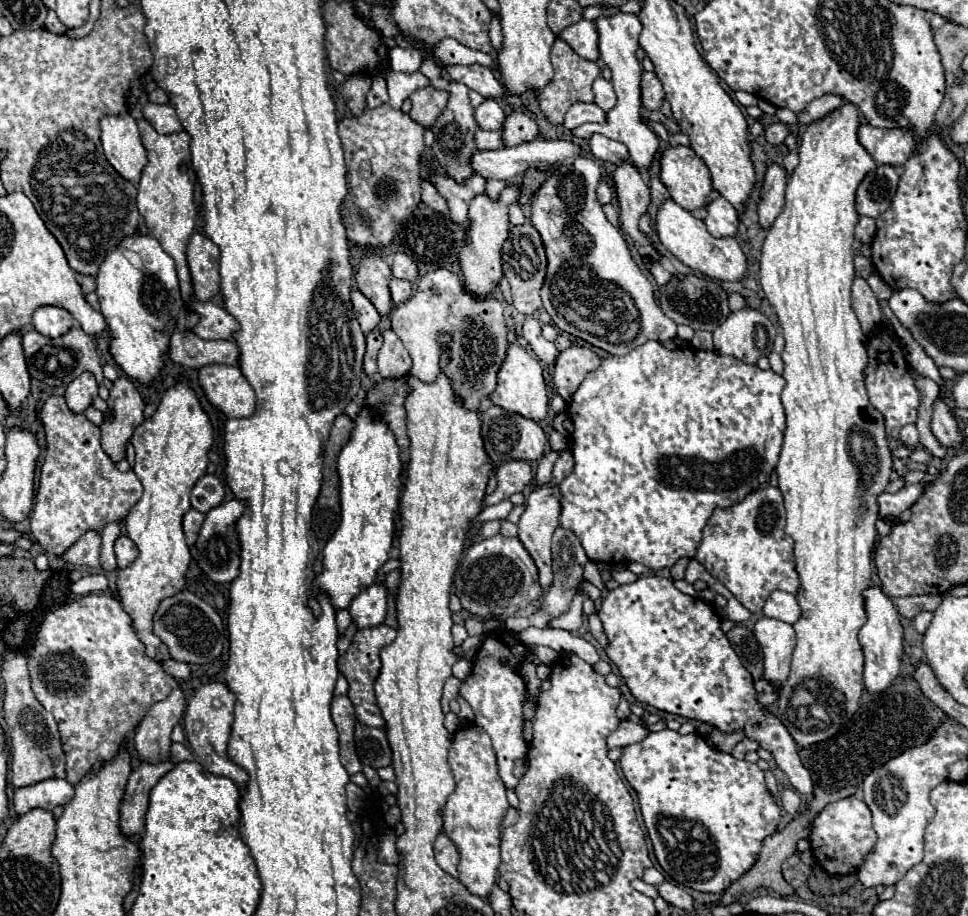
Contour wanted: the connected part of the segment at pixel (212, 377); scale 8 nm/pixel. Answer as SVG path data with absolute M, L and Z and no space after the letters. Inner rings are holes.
M207 364L197 370L207 400L229 418L245 418L255 410L255 392L237 366Z

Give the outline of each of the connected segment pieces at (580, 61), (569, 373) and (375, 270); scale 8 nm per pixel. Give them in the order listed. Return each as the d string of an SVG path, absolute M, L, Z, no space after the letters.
M555 40L553 48L551 48L551 62L553 62L553 70L555 76L553 80L545 86L545 90L537 96L539 98L539 106L545 114L545 118L551 124L563 124L563 116L567 112L567 108L573 102L593 102L593 92L591 92L591 84L597 76L601 76L601 70L595 62L589 62L581 56L577 56L565 42Z
M571 346L557 356L553 382L557 392L569 402L575 388L583 382L583 378L599 366L599 356L585 346Z
M367 252L359 268L355 272L357 288L371 300L371 304L377 308L381 316L387 316L393 308L391 294L389 294L389 282L391 282L391 268L377 252Z

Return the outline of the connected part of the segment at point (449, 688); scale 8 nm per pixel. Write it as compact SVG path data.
M451 676L447 682L445 682L445 688L443 688L443 698L441 698L441 704L443 704L443 712L447 714L449 712L449 700L455 698L459 694L459 678Z

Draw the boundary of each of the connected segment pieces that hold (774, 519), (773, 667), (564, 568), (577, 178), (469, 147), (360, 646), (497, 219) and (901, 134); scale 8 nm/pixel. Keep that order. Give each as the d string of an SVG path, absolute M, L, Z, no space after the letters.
M767 486L751 492L743 502L731 508L717 508L703 528L703 540L695 558L707 572L725 584L731 594L753 614L761 608L773 590L795 594L799 578L793 560L793 540L783 532L785 508L779 488Z
M763 616L761 620L757 620L753 632L765 658L763 678L781 688L789 674L791 654L795 648L795 630L787 622Z
M559 526L555 530L555 534L553 534L553 572L555 572L555 580L553 580L553 586L547 590L547 596L545 596L545 602L543 602L543 610L537 612L533 618L507 618L505 620L507 630L521 632L521 630L527 630L531 626L533 628L543 628L551 616L563 614L569 608L569 602L575 596L575 588L581 582L581 578L583 578L583 566L587 564L587 560L589 558L585 556L585 550L583 550L581 542L577 540L575 532Z
M577 156L577 160L571 166L557 166L557 172L553 172L533 196L531 224L541 234L549 262L547 276L541 288L543 308L549 312L553 324L559 330L575 338L581 338L609 354L627 354L629 350L645 344L647 340L673 340L675 344L681 344L681 340L675 334L677 324L673 324L673 320L669 320L657 306L653 296L653 284L633 262L623 234L619 232L619 228L607 222L603 208L595 196L599 180L599 164L591 158Z
M423 57L423 62L419 71L429 78L431 85L437 90L446 90L449 92L449 102L447 102L447 108L441 112L441 116L435 120L435 124L431 126L433 134L435 134L435 142L431 146L439 166L449 174L453 176L457 182L463 182L467 180L473 172L469 168L469 158L471 154L477 150L475 148L475 142L473 142L473 132L477 128L477 122L473 118L473 106L469 104L469 88L461 82L447 82L441 78L441 67L437 66L432 58Z
M375 626L375 628L367 628L367 630L359 630L355 636L353 636L353 642L349 646L349 650L339 656L337 660L337 668L339 672L347 678L349 682L349 700L353 702L355 706L355 714L357 714L357 720L361 724L367 724L367 726L377 726L377 728L383 728L385 726L385 720L377 708L377 702L375 702L375 694L373 694L373 682L379 674L379 668L381 668L381 662L379 662L379 650L387 644L391 644L395 640L397 632L389 626Z
M509 182L497 200L491 200L487 194L479 194L469 202L469 226L465 232L465 246L459 250L459 266L463 288L475 300L487 300L493 294L493 288L503 278L501 268L501 248L509 238L511 222L509 222L509 206L519 200L521 182Z
M861 124L859 142L877 164L899 166L913 154L917 138L913 128L867 128Z

